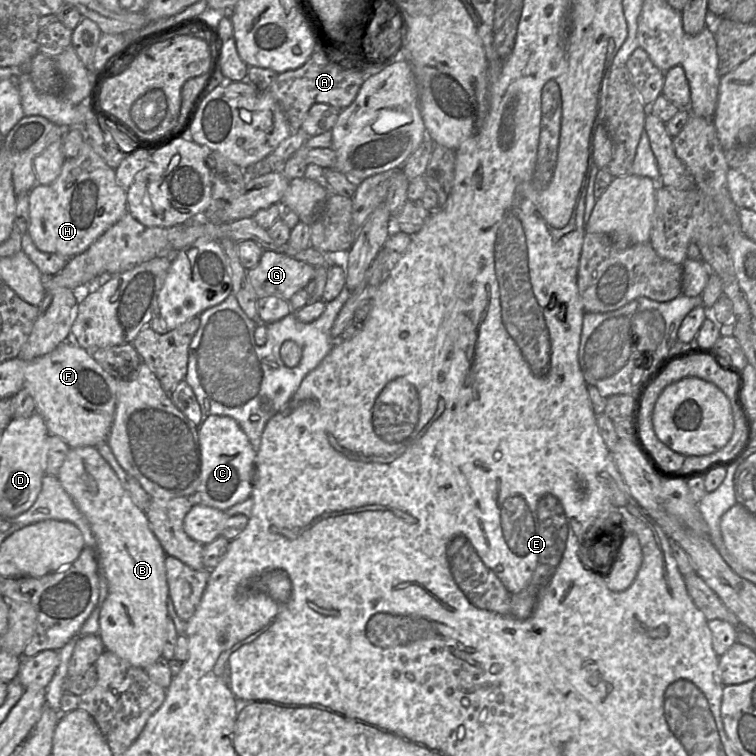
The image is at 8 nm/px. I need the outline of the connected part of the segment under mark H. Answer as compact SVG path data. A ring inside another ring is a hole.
M86 139L76 157L65 159L60 175L52 184L36 184L29 192L27 232L40 251L72 258L86 251L128 212L126 190L118 183L115 169L105 163Z

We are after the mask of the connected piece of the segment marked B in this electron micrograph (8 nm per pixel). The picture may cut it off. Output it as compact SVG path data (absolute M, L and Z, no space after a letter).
M96 447L70 448L57 477L90 525L99 568L104 572L108 583L108 595L101 607L98 633L105 651L111 651L131 665L144 669L162 657L168 623L169 590L165 569L167 554L150 528L146 512L133 502Z

